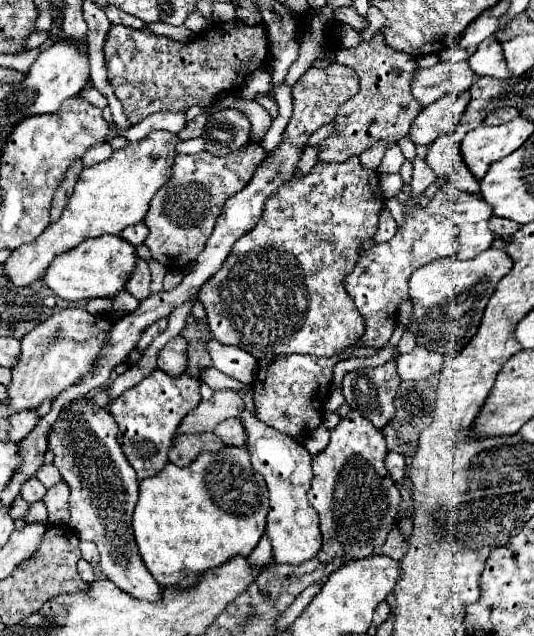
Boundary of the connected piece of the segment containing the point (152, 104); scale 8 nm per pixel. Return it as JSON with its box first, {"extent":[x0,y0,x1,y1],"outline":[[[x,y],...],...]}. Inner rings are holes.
{"extent":[105,19,267,123],"outline":[[[239,19],[231,23],[219,23],[213,31],[191,39],[187,43],[179,43],[171,37],[155,37],[153,33],[135,31],[125,25],[111,25],[107,39],[105,39],[105,61],[107,61],[107,75],[113,85],[117,99],[123,103],[123,111],[129,123],[139,123],[151,113],[159,111],[187,111],[193,105],[205,107],[211,105],[221,93],[233,91],[243,85],[243,79],[261,65],[267,63],[267,31],[263,25],[245,25]]]}

